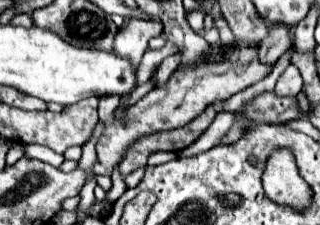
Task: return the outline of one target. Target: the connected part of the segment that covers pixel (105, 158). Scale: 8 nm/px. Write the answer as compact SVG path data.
M234 40L234 44L220 44L218 50L214 52L214 46L208 48L208 52L202 56L202 60L190 64L190 66L180 66L168 82L160 88L154 88L150 94L146 94L136 106L128 108L126 114L116 120L114 111L119 104L119 96L105 96L100 100L100 122L104 124L104 132L96 142L96 154L98 160L92 166L94 176L102 174L112 174L114 168L124 160L126 152L132 148L134 142L138 142L144 136L150 136L154 132L162 130L174 130L190 124L196 116L200 116L210 104L214 102L224 102L236 92L246 90L248 86L260 82L272 72L272 66L266 66L258 60L258 48L260 44L242 44L242 40Z

